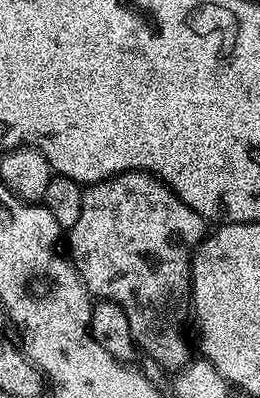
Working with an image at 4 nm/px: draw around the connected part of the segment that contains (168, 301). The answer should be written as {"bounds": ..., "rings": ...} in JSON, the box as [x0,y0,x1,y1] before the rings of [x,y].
{"bounds":[65,169,205,371],"rings":[[[130,169],[127,173],[116,173],[114,177],[108,177],[106,181],[98,181],[95,185],[86,186],[83,189],[81,199],[81,215],[77,215],[77,223],[69,230],[65,237],[65,245],[71,248],[69,260],[79,273],[83,286],[87,288],[92,298],[112,301],[117,303],[125,311],[125,319],[129,319],[129,331],[133,331],[133,339],[140,350],[143,349],[159,365],[167,369],[178,371],[192,360],[191,349],[187,346],[187,337],[183,334],[183,328],[188,328],[188,317],[191,313],[191,258],[195,252],[195,246],[205,236],[205,222],[197,211],[193,211],[185,202],[168,187],[164,181],[159,180],[153,173],[145,173],[138,169]]]}

